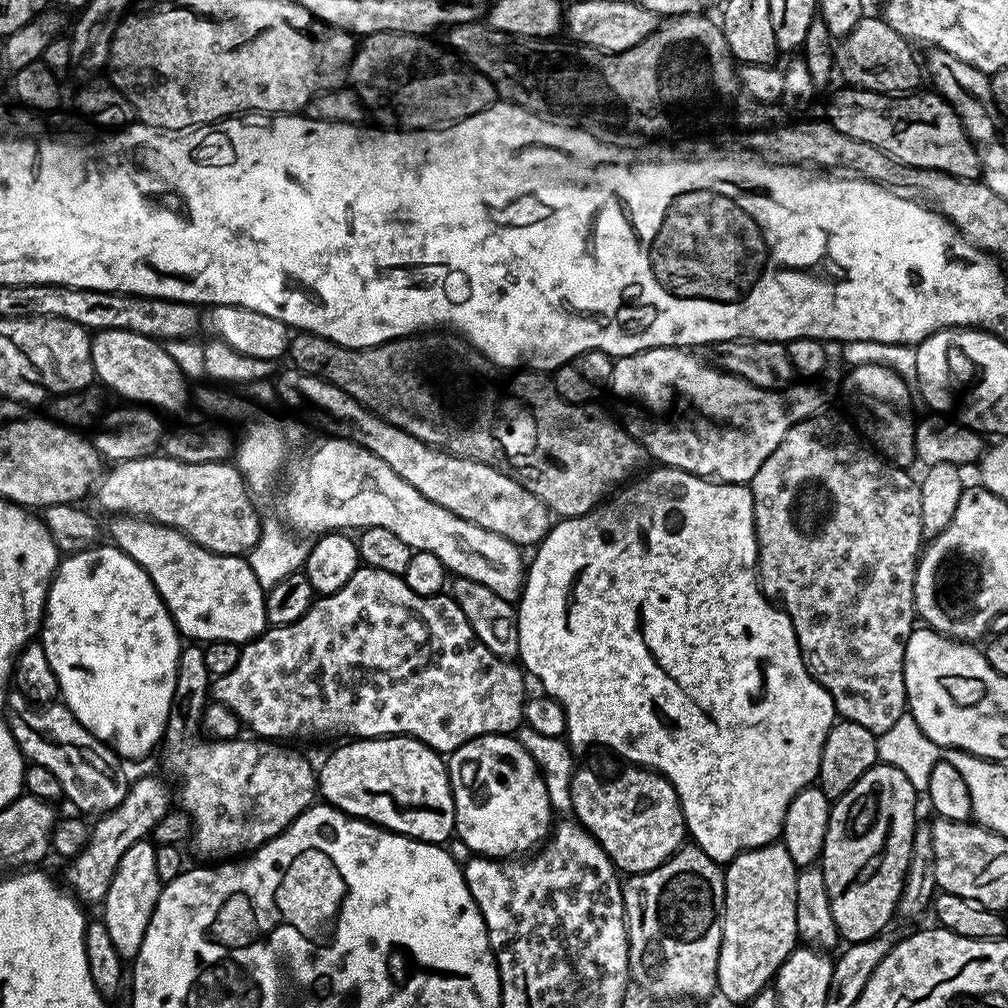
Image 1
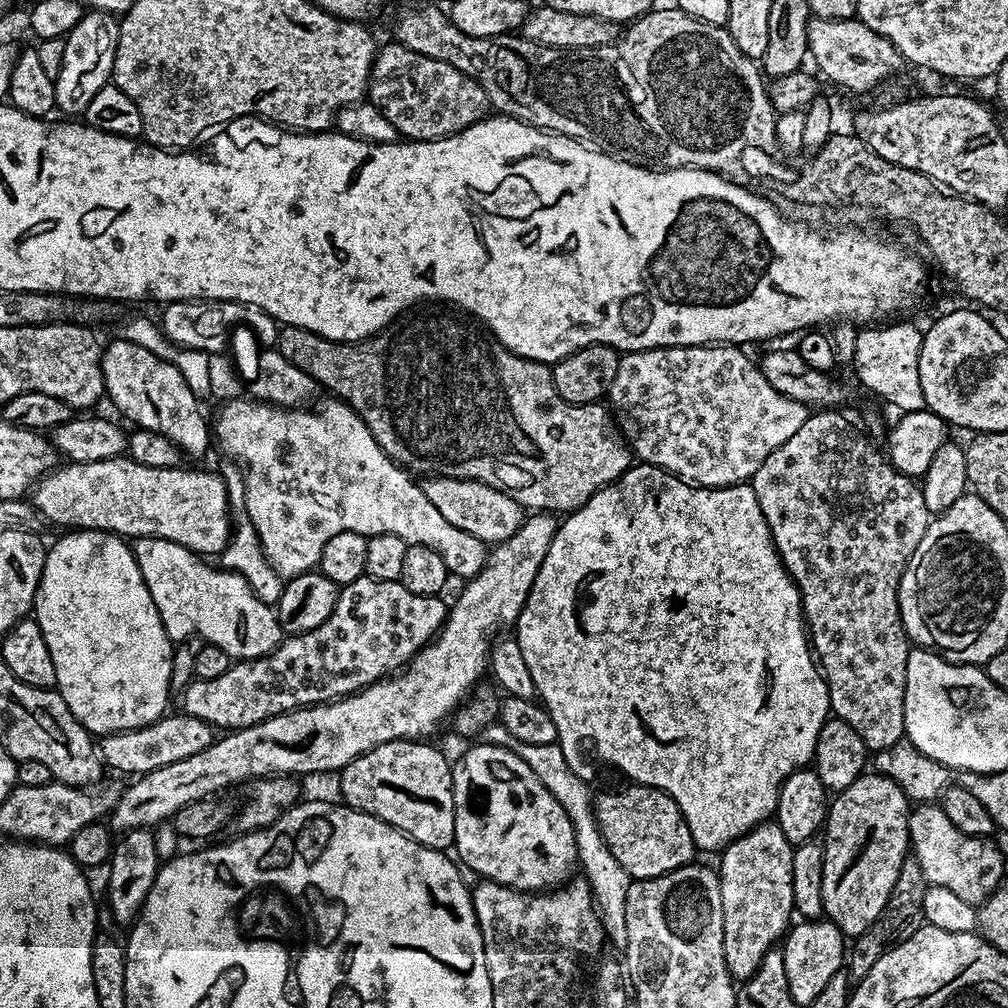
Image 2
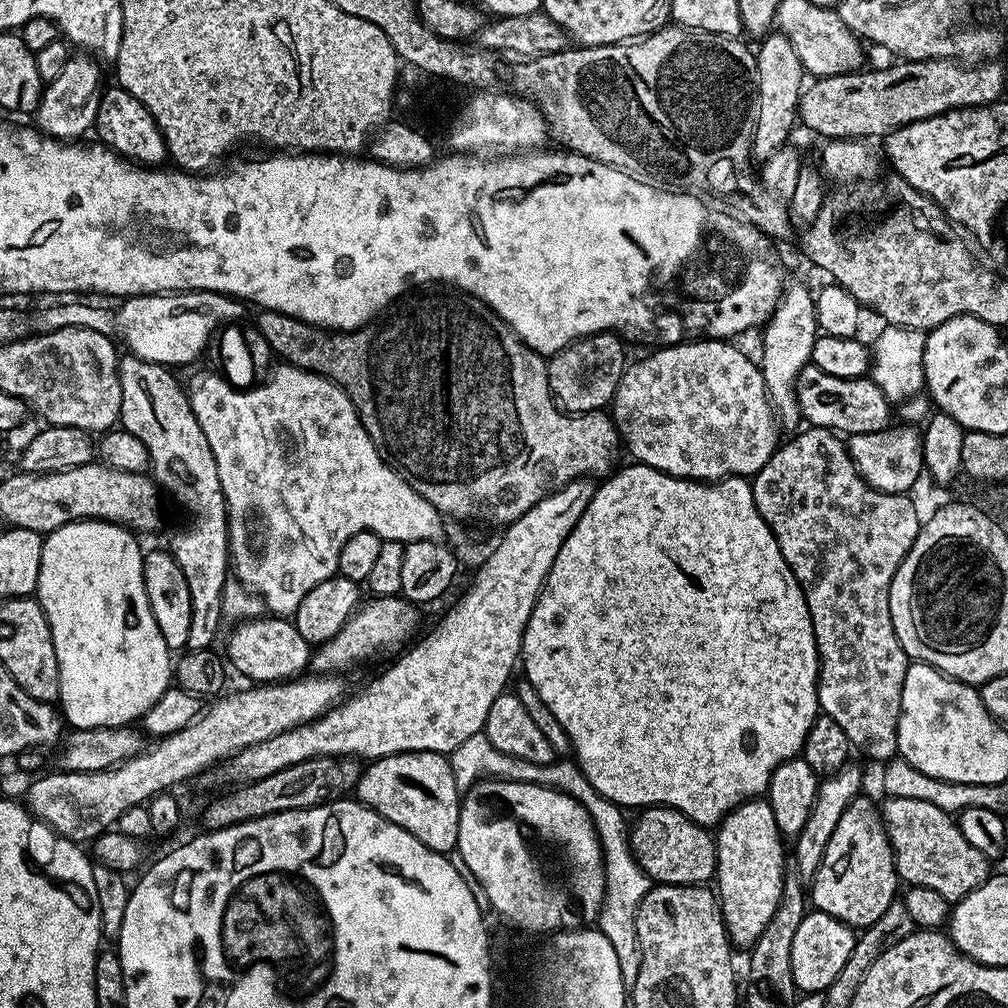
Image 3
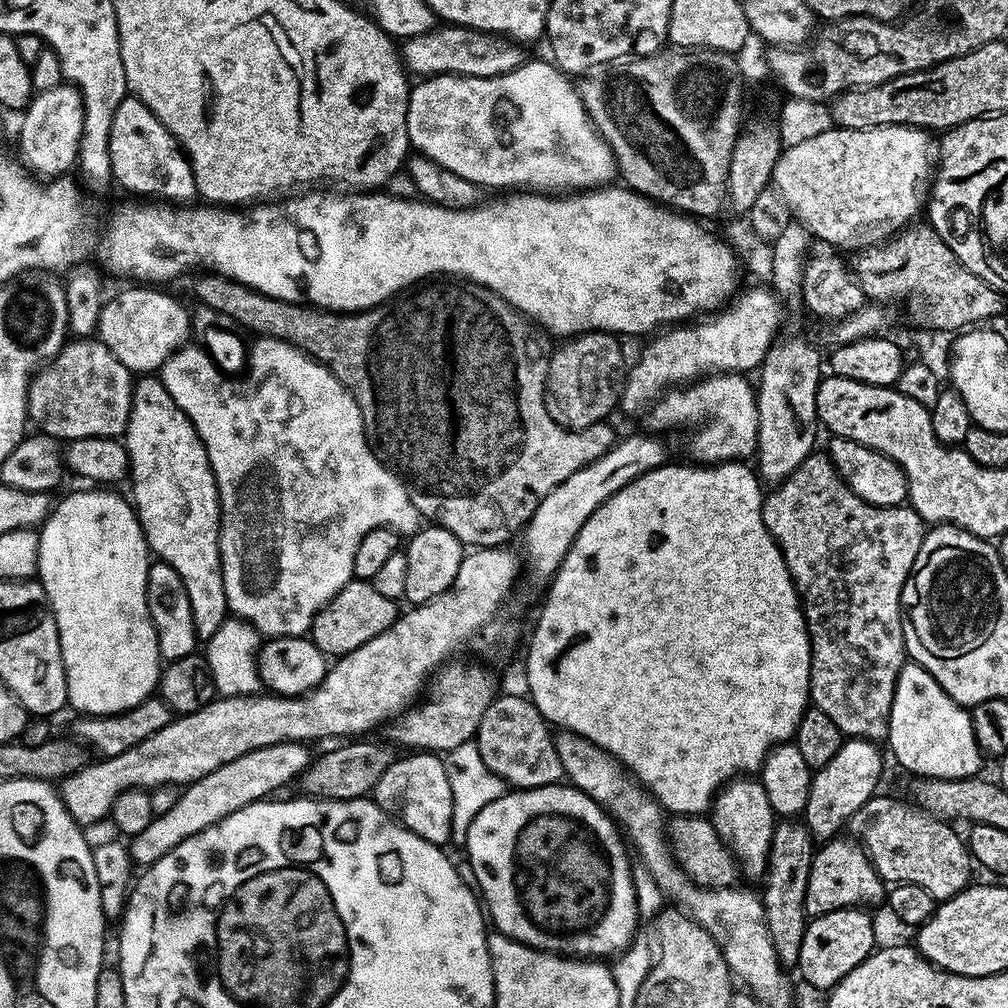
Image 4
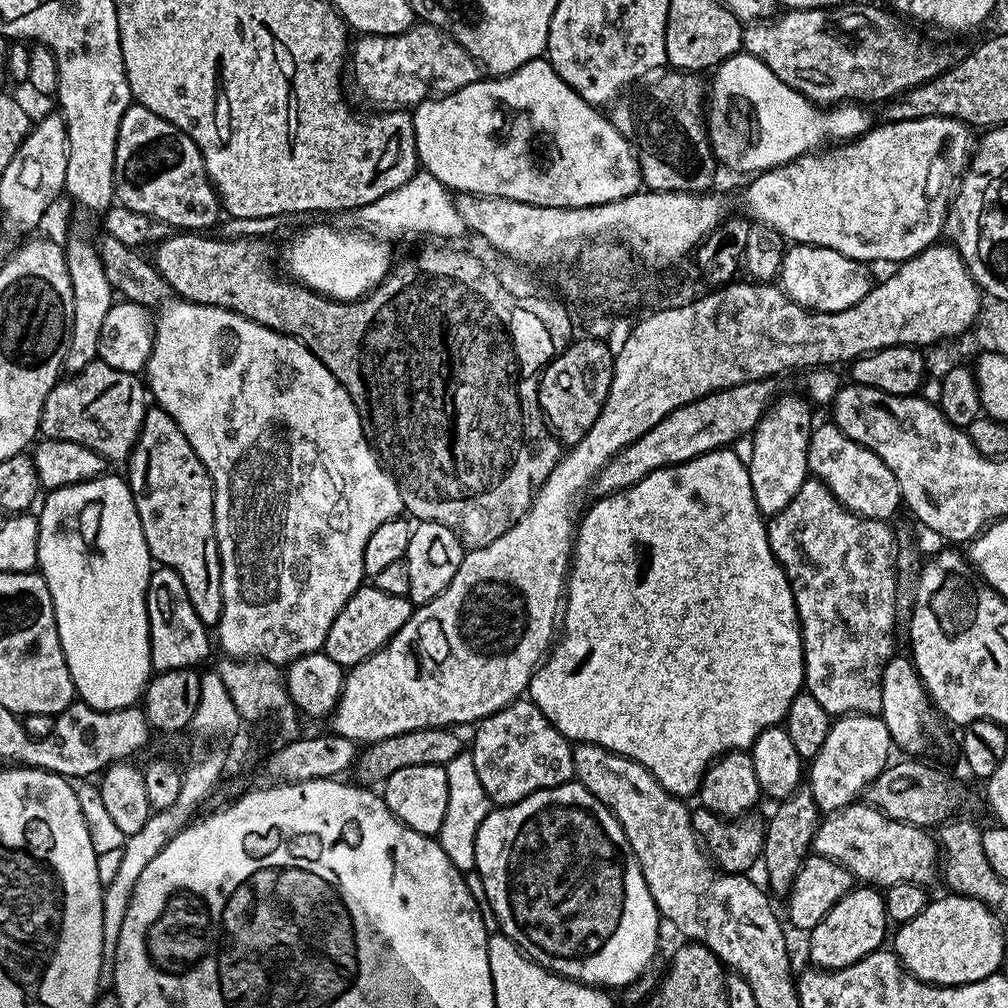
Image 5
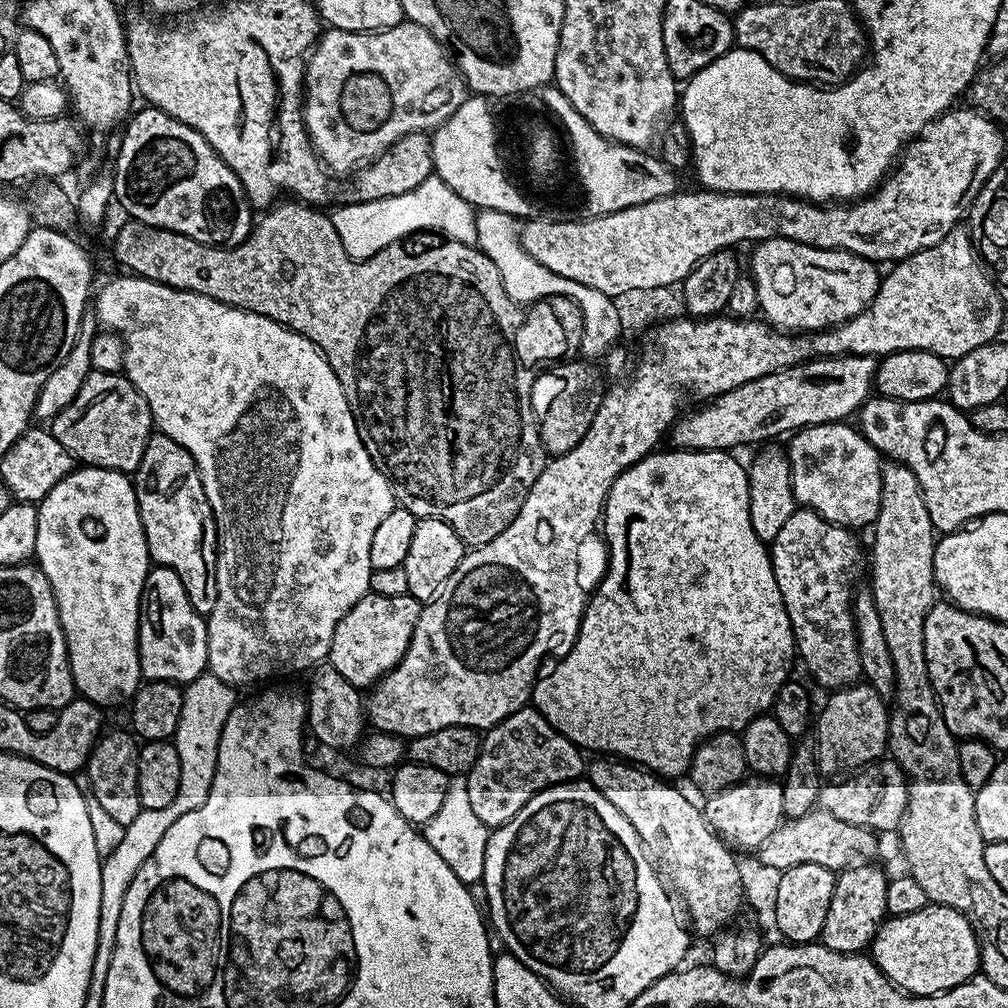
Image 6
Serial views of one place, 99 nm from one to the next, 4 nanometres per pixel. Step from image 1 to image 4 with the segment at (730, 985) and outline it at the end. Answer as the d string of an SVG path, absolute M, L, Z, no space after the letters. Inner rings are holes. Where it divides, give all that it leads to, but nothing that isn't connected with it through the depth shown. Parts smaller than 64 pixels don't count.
M733 778L716 793L712 802L710 819L714 830L722 838L732 855L738 861L741 873L748 876L763 877L768 868L770 854L770 838L772 830L778 823L778 817L772 811L770 798L766 798L766 790L756 778Z

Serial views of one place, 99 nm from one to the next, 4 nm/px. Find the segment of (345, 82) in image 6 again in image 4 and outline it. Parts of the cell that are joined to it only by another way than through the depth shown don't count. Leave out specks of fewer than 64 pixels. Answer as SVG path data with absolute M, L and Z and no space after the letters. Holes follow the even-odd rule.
M437 26L421 36L407 37L403 44L403 63L409 73L417 72L415 75L420 78L447 75L490 78L514 71L526 59L526 53L520 49L523 47L517 41L490 32L480 32L476 28Z

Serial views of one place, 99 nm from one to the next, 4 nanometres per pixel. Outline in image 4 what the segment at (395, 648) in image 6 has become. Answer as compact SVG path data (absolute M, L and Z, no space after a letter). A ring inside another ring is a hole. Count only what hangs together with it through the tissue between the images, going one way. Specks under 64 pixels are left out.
M353 578L332 601L314 618L310 639L319 652L329 658L339 658L358 650L370 638L382 634L396 621L398 615L397 601L378 594L371 582Z

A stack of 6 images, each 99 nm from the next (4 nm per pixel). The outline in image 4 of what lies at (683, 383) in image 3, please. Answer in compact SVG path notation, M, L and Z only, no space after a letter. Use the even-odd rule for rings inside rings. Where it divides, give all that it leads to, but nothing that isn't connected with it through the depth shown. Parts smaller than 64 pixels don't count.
M738 372L708 374L703 378L673 387L647 409L653 433L665 434L671 428L696 428L692 436L691 459L700 466L715 466L747 461L758 442L757 389L748 385Z

